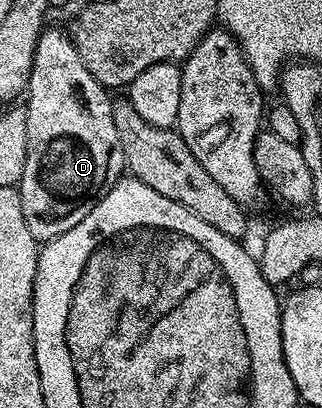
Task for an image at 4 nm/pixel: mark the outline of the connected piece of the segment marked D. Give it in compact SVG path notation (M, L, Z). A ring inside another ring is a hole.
M45 28L34 51L32 74L26 90L26 167L18 186L22 215L26 215L26 227L37 243L47 243L58 235L78 227L86 215L116 184L125 168L122 143L118 139L118 127L114 127L114 104L109 90L94 79L94 75L82 63L76 45L67 32Z

